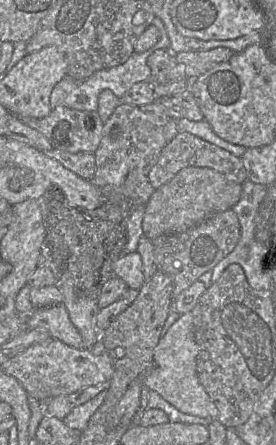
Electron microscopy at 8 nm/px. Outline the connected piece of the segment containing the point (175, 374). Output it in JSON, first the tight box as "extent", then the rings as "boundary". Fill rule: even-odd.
{"extent":[143,312,219,420],"boundary":[[[193,312],[183,314],[169,329],[167,334],[161,337],[153,355],[153,365],[148,372],[145,372],[143,384],[151,391],[157,392],[166,401],[185,414],[217,420],[219,416],[218,408],[212,401],[203,385],[200,383],[197,374],[198,347],[194,335]]]}

